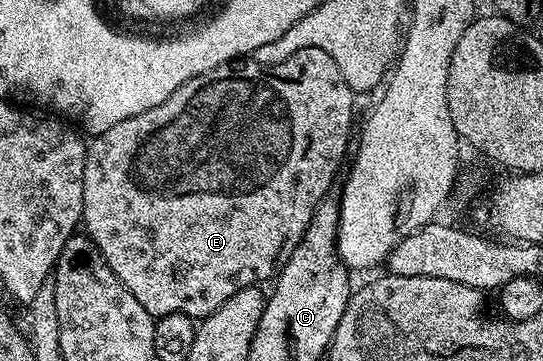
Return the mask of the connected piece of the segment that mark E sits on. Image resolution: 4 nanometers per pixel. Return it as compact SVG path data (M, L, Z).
M297 50L291 56L287 56L285 62L266 66L254 62L243 63L238 66L234 63L223 64L219 68L211 68L189 78L189 82L185 82L176 92L169 94L169 98L165 98L161 106L153 106L153 110L145 110L145 114L125 118L125 122L117 122L117 126L109 126L109 130L98 133L92 139L95 141L87 144L82 227L87 227L86 235L99 248L109 270L117 274L117 278L127 287L129 294L133 294L133 298L137 298L137 302L141 302L141 306L145 306L145 310L149 310L149 314L156 318L169 314L202 318L213 314L213 310L217 310L217 306L233 298L237 290L262 285L262 280L270 281L276 275L277 265L287 264L289 254L297 250L313 218L313 210L317 210L319 203L329 195L330 188L327 187L334 182L335 171L338 170L347 150L357 94L349 86L349 82L345 82L341 70L337 70L337 62L333 62L333 58L325 54L325 50Z

